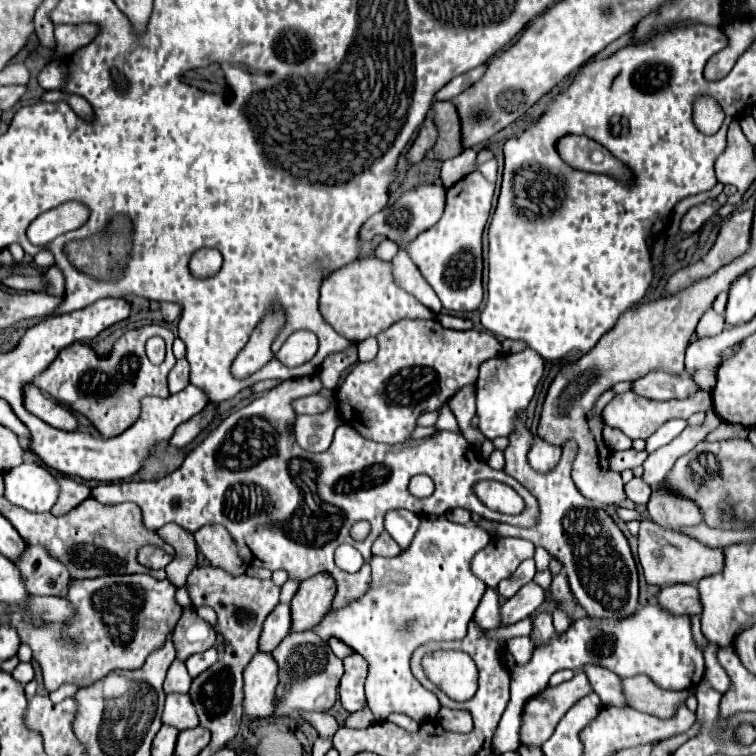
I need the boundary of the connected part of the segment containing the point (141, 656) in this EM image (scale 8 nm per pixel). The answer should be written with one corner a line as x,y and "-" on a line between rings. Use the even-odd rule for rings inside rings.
127,574
127,576
99,576
91,580
73,580
69,584
67,600
75,604
75,624
57,624
49,622
47,628
27,628
27,624
17,622
17,632
21,638
21,644
29,644
33,650
33,660
39,662
43,684
47,692
57,690
61,684
77,684
79,688
91,686
93,682
101,680
113,670
137,670
145,664
147,656
155,650
159,650
165,644
165,638
169,632
173,632
177,620
179,620
179,604
175,602
175,586
165,580
155,580
149,574
-
59,632
67,632
71,636
71,648
65,646
59,640

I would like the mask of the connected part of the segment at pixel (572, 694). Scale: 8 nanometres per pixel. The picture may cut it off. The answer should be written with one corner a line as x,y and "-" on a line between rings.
577,672
569,682
547,686
539,696
533,696
523,708
521,744
543,746
551,738
551,732
555,732
555,724
587,692
593,692
591,684
583,672

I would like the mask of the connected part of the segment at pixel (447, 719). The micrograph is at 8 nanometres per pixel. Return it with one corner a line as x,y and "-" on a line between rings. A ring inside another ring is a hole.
441,708
439,710
439,724
447,732
471,732
473,720
467,710
451,710
451,708

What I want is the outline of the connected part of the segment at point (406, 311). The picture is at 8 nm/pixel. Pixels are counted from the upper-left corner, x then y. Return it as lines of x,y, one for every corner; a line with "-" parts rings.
375,256
355,260
335,270
321,286
319,308
321,308
323,318
333,326
333,330
351,342
361,342
369,336
377,336
387,326
399,320
405,320
405,318
429,320
435,316
429,308
425,308
411,294
397,288
391,276
391,264

